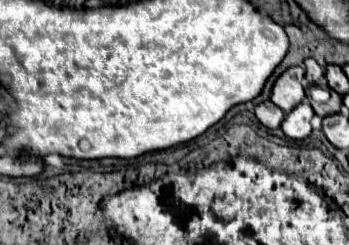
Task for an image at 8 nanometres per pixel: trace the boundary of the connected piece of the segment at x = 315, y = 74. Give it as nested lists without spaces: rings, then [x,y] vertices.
[[[305,59],[305,71],[307,71],[307,81],[309,83],[319,83],[325,77],[325,69],[315,61],[315,59]]]

